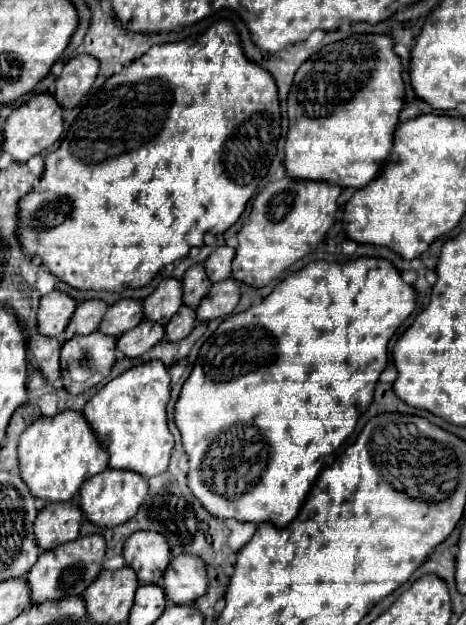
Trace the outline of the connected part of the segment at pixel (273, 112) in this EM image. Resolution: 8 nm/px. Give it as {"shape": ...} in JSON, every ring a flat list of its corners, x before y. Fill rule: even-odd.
{"shape":[[229,16,228,19,214,20,202,35,194,39,154,45,148,49,148,53,144,53,144,57,140,57,138,61,124,67,120,73,106,79,106,83,98,89,98,93,92,95,88,105,82,107,76,121,70,125,68,133,64,135,60,147,44,159,44,173,38,185,34,187,34,191,20,197,20,203,18,203,16,237,18,237,20,249,28,257,40,257,42,267,46,267,48,273,52,273,56,279,80,291,96,289,96,291,120,293,128,287,132,289,146,287,164,265,186,257,186,245,200,247,204,243,202,239,206,233,220,235,238,221,248,199,256,191,258,183,266,175,276,155,278,137,280,137,280,105,278,105,278,91,276,91,274,77,268,71,264,71,260,65,244,57,238,41,238,33,234,31],[228,109,234,111,232,119,226,117]]}

